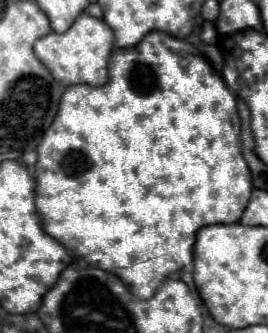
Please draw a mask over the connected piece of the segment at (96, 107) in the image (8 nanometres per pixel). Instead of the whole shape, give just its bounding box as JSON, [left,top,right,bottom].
[20,31,252,299]

